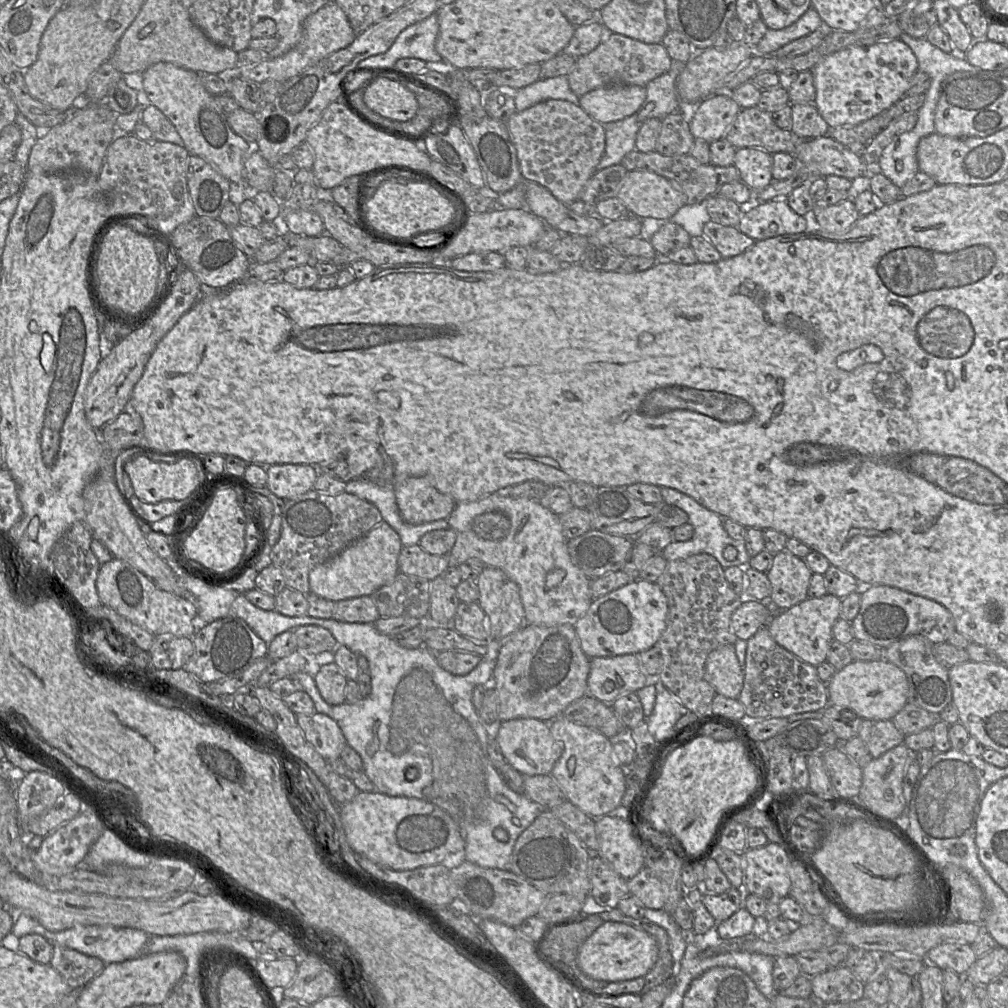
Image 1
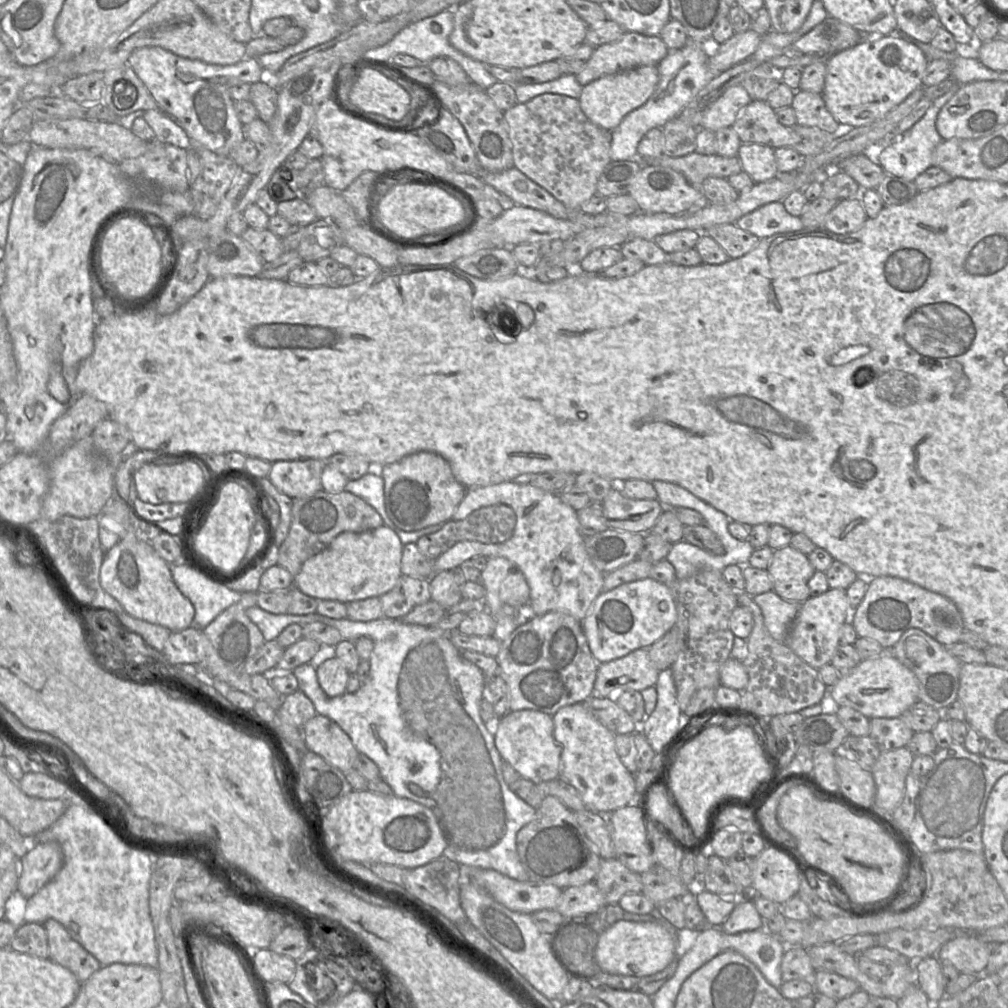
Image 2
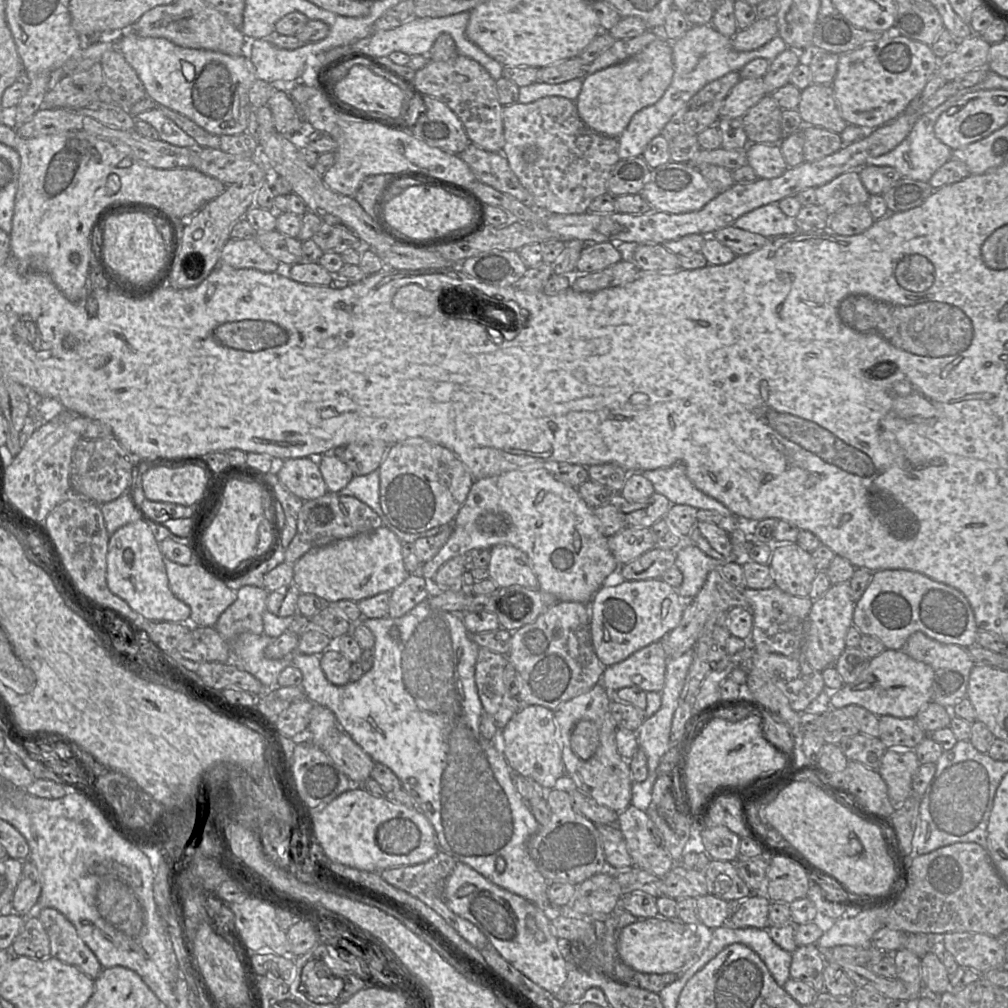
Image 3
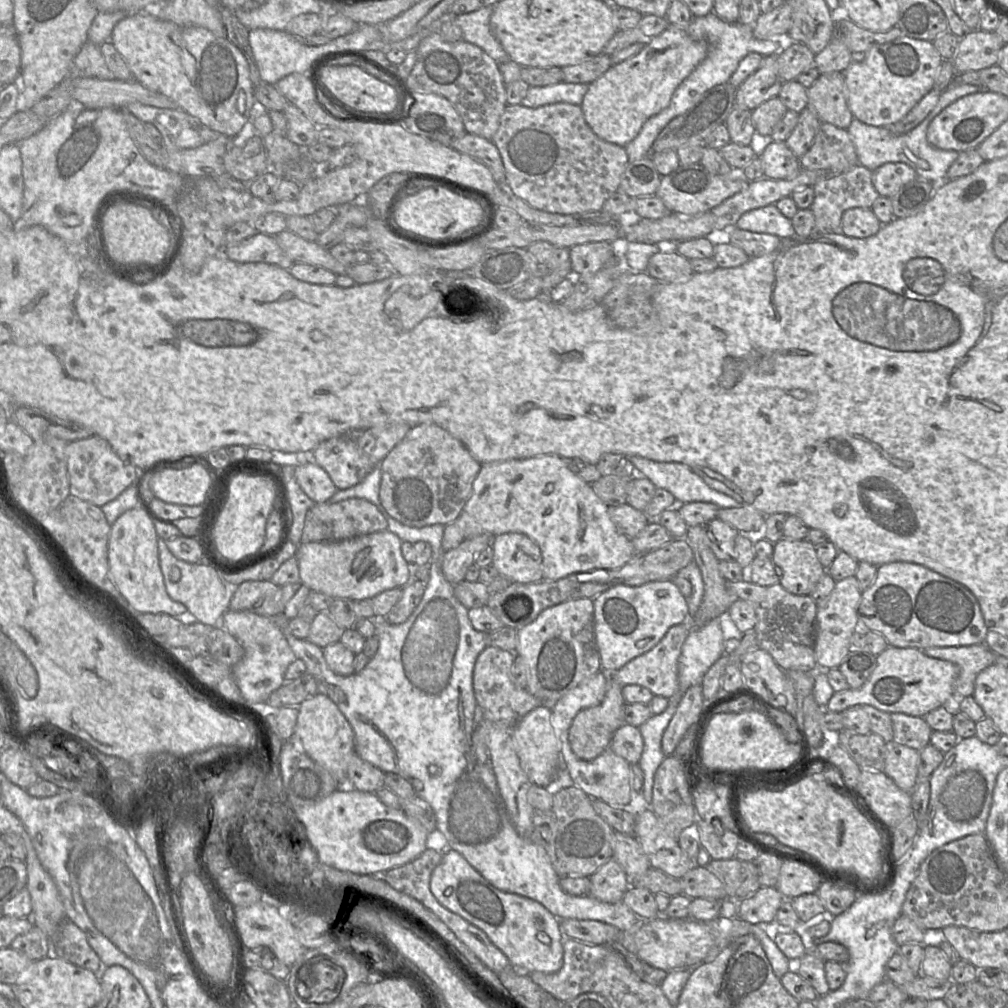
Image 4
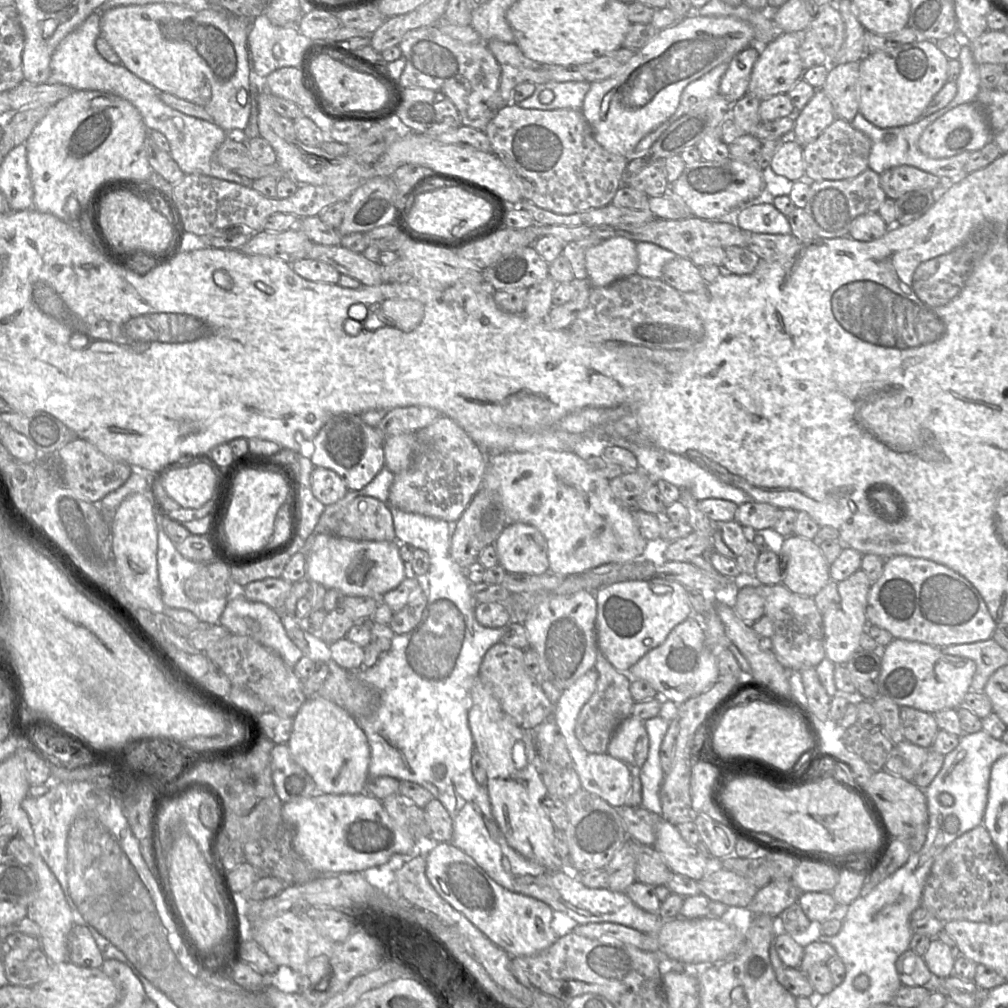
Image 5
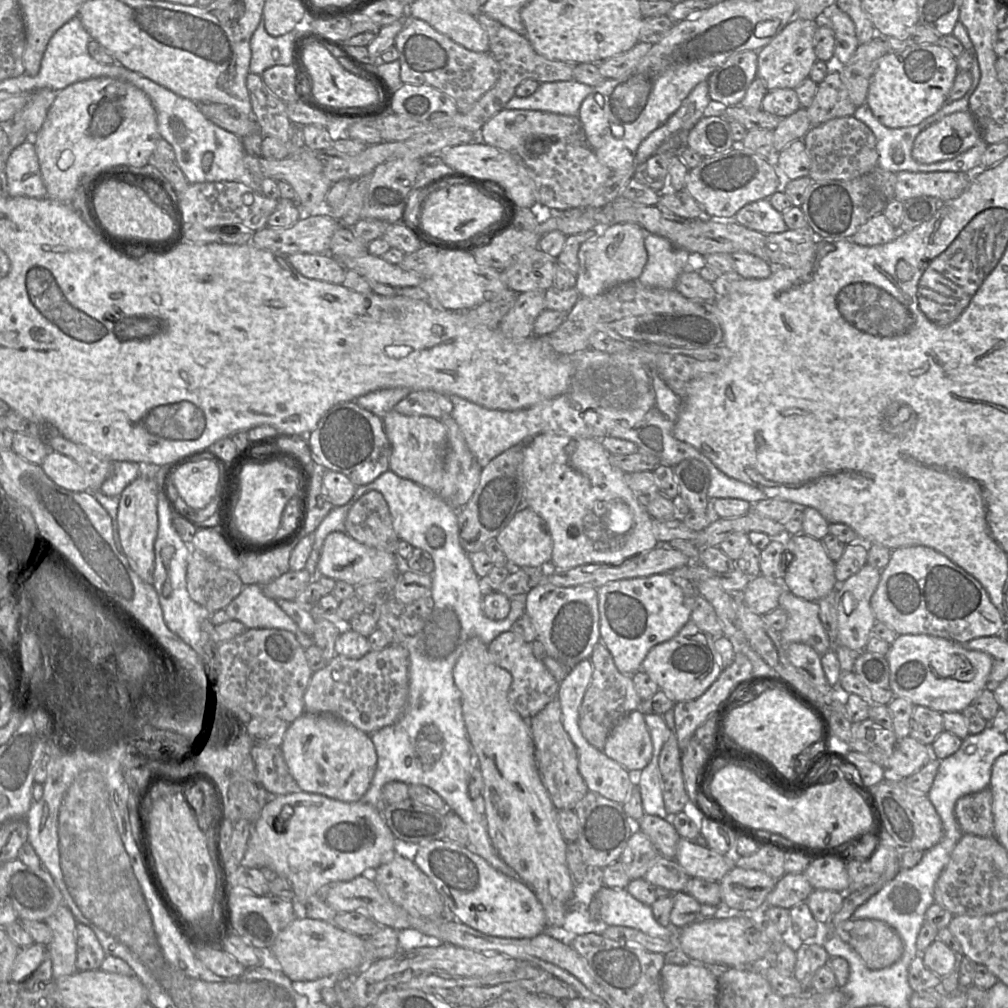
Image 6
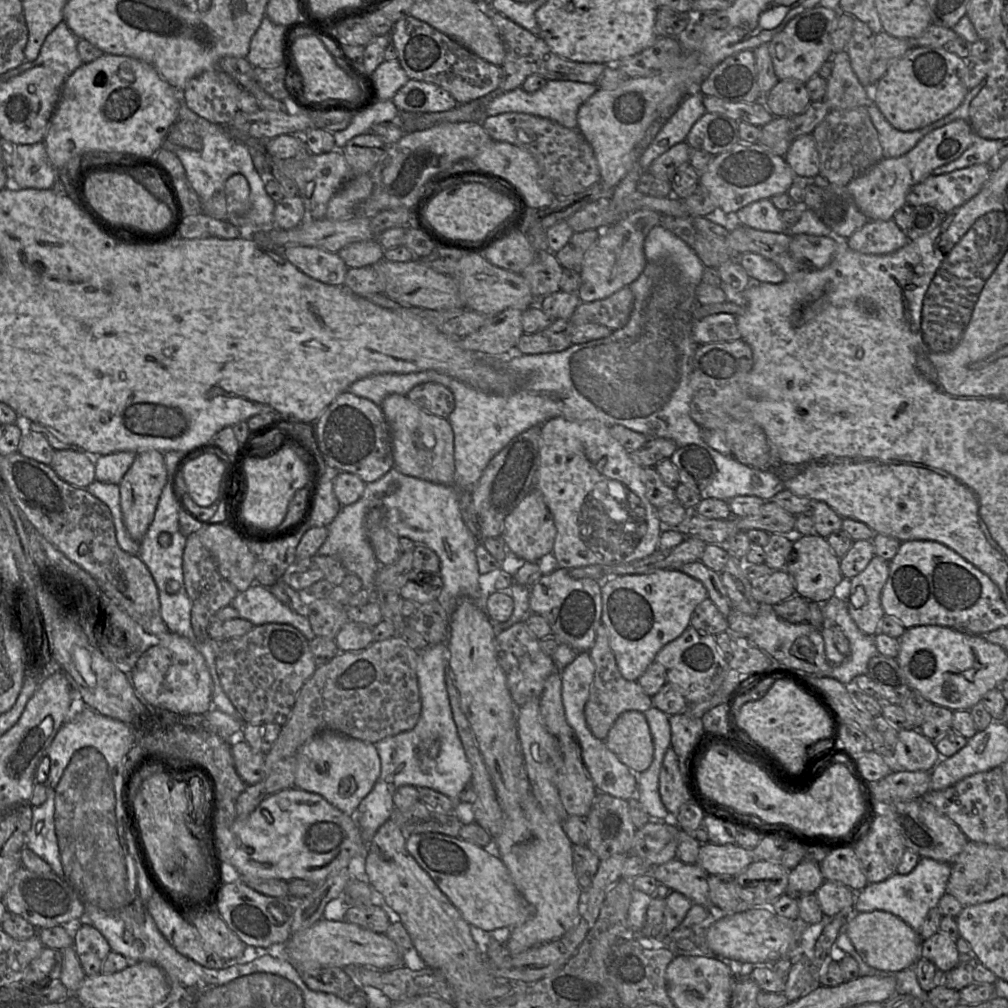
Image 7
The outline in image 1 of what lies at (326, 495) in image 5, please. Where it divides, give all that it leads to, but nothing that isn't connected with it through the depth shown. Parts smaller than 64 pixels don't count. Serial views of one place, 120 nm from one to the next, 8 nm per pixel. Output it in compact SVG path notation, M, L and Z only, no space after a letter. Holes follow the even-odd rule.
M270 464L266 486L283 500L296 498L314 488L318 468L310 464Z

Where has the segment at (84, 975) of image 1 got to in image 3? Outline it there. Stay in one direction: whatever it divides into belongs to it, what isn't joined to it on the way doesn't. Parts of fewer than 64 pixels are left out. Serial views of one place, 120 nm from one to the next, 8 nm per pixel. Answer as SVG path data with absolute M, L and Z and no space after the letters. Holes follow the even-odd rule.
M38 903L35 912L48 934L50 956L76 966L95 979L103 968L94 953L78 936L74 925L54 908L39 908Z

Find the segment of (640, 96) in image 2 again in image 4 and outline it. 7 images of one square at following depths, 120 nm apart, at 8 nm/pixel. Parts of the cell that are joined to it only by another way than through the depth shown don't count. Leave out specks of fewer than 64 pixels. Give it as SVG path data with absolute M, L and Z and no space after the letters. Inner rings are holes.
M668 26L657 36L646 40L643 49L635 56L612 65L603 75L589 84L581 108L584 119L600 139L625 147L640 132L643 124L665 109L677 87L705 59L708 46L704 41L692 39L685 29Z

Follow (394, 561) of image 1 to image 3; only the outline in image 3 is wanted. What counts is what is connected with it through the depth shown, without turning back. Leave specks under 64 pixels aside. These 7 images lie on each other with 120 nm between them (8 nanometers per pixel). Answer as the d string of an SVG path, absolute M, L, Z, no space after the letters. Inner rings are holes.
M384 526L368 533L314 547L293 565L293 584L301 594L313 594L328 603L352 600L356 603L379 593L391 593L410 573L402 557L402 542Z

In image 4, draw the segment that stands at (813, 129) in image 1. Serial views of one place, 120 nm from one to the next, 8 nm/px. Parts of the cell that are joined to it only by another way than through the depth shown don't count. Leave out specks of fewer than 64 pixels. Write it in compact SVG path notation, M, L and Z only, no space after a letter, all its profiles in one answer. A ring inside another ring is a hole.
M843 72L821 74L807 89L808 106L822 123L830 123L847 129L854 116L846 99L846 84Z

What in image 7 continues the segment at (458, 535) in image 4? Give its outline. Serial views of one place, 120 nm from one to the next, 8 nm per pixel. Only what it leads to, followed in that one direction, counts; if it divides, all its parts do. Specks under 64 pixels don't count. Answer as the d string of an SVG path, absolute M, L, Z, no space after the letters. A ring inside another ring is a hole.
M553 417L542 424L540 462L534 478L556 527L553 547L560 568L616 565L640 560L658 549L661 521L646 497L642 481L645 467L636 464L629 452L611 436L609 427L597 420L571 421Z

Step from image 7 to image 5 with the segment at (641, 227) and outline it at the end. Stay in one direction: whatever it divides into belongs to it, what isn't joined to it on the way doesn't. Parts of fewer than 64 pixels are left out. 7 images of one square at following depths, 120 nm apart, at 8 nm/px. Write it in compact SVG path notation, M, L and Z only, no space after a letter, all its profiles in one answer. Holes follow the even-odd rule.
M612 237L602 240L598 245L585 251L587 282L592 287L603 287L612 282L636 273L638 257L636 242L625 237Z

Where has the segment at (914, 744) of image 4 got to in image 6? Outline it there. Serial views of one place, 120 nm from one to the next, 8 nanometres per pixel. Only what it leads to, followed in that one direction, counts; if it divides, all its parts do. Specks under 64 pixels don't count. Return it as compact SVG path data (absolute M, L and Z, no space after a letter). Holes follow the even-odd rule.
M915 705L910 719L909 736L931 747L936 737L943 731L941 712L926 706Z

